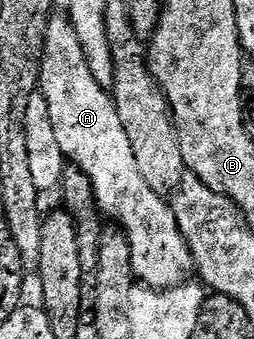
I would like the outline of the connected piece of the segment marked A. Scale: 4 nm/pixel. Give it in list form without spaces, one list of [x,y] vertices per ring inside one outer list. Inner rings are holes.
[[[52,17],[40,52],[39,94],[46,97],[54,138],[71,166],[82,169],[94,185],[96,200],[105,216],[116,215],[115,222],[129,241],[132,274],[143,286],[153,289],[179,287],[193,274],[194,262],[190,249],[178,230],[178,221],[171,202],[146,185],[130,149],[130,137],[122,129],[116,103],[111,94],[90,73],[86,53],[78,45],[78,33],[66,17]]]

